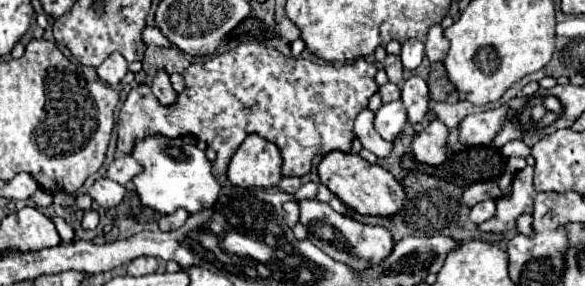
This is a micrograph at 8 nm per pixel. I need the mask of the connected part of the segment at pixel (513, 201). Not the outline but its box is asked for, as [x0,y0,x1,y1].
[479,167,537,233]

